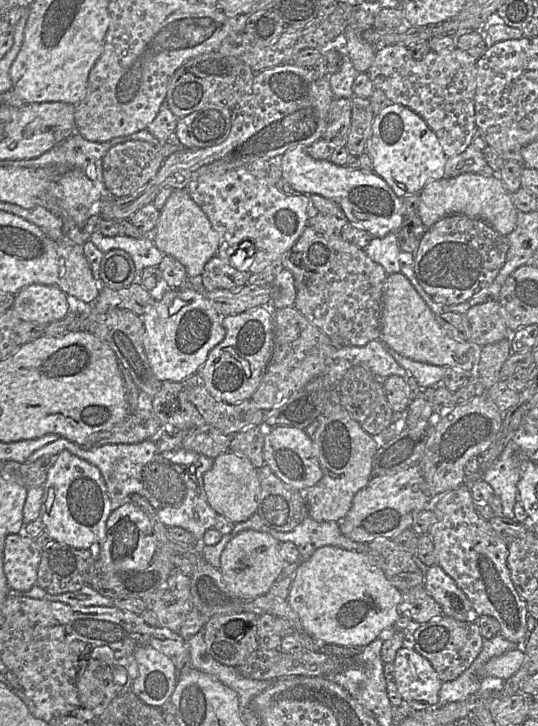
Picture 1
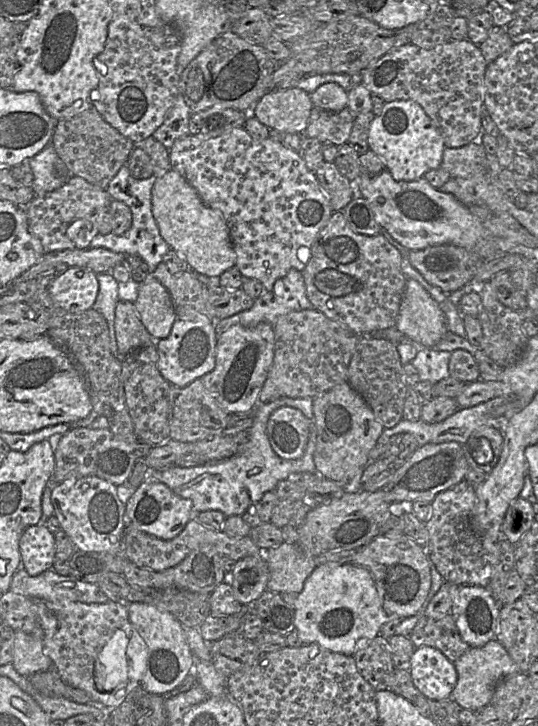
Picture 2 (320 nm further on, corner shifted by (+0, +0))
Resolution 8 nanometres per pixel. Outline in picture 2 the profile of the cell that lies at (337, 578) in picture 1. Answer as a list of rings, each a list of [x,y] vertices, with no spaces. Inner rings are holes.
[[[353,563],[317,565],[295,602],[295,629],[303,644],[317,643],[343,655],[353,656],[363,644],[376,638],[388,619],[370,571]]]

